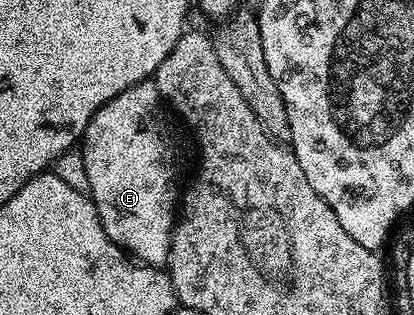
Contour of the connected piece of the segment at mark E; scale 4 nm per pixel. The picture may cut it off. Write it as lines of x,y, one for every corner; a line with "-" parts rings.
147,80
136,83
132,88
120,92
112,100
108,100
94,113
90,123
86,125
86,131
80,139
80,151
84,160
85,171
88,172
88,184
90,185
89,197
94,202
96,212
102,221
104,232
127,255
133,256
142,264
165,264
170,255
170,238
174,235
174,223
176,221
176,207
180,202
179,191
174,191
174,154
170,151
170,142
166,139
166,126
162,123
163,99
158,97
158,89
153,81

